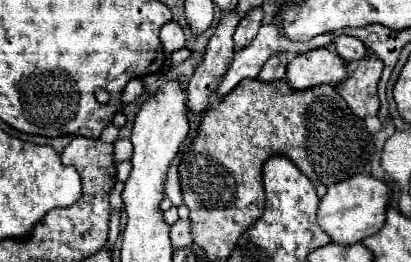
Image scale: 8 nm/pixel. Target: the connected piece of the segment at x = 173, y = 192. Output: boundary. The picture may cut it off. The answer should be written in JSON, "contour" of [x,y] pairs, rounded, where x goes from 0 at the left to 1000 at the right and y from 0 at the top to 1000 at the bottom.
{"contour":[[[426,603],[416,641],[411,641],[411,672],[406,672],[406,702],[401,702],[401,748],[421,771],[421,786],[436,786],[445,779],[445,756],[440,756],[440,725],[436,725],[436,672],[431,672],[431,626],[436,611]]]}

